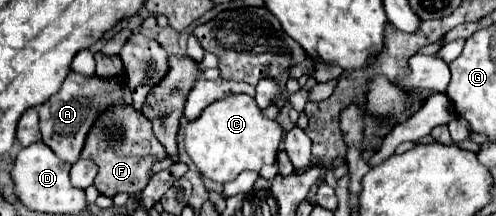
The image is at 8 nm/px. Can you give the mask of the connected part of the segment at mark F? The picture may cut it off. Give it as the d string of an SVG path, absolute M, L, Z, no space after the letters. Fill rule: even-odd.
M114 106L100 114L94 128L90 130L80 158L90 158L98 164L98 176L94 186L104 196L114 196L118 192L128 192L130 196L140 194L150 180L150 170L156 162L166 158L164 146L154 138L150 122L136 112L132 106Z

